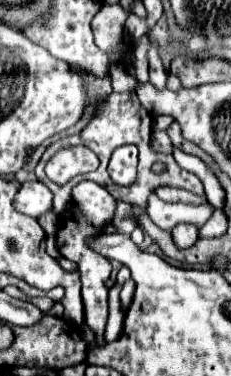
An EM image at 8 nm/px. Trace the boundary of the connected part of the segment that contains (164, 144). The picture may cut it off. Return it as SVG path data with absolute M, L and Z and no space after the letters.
M154 131L154 133L152 133L152 143L154 143L154 149L156 149L156 151L162 151L162 153L172 153L172 143L170 143L170 137L168 137L164 131Z

